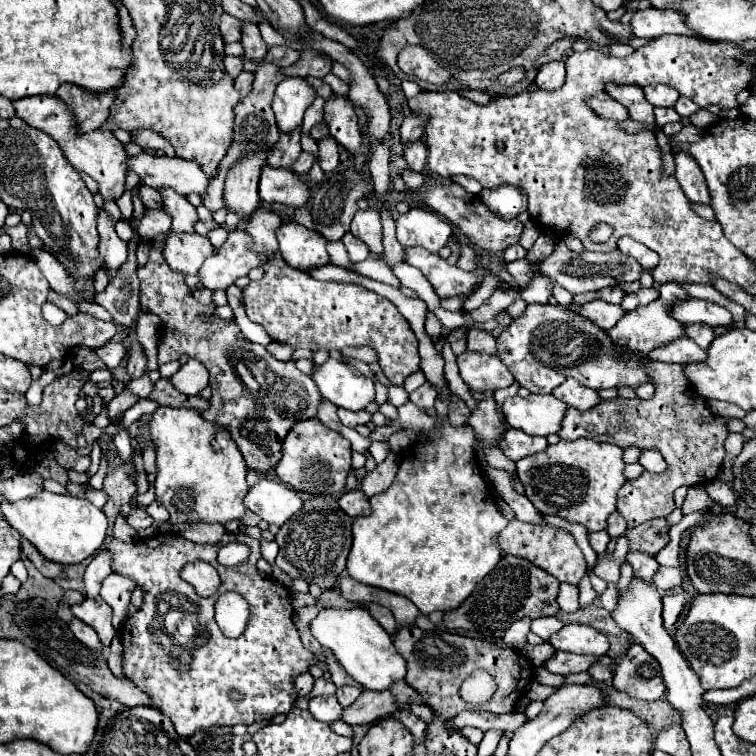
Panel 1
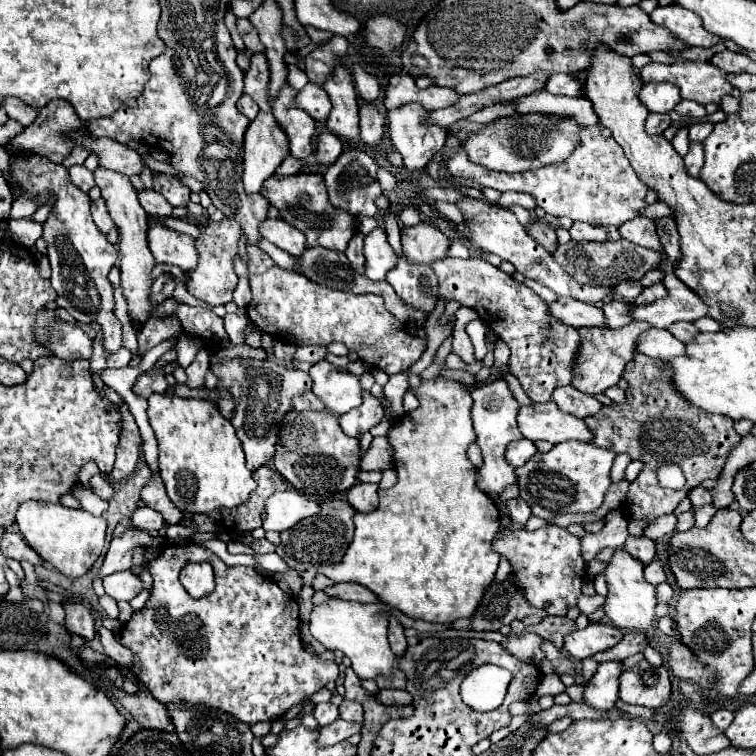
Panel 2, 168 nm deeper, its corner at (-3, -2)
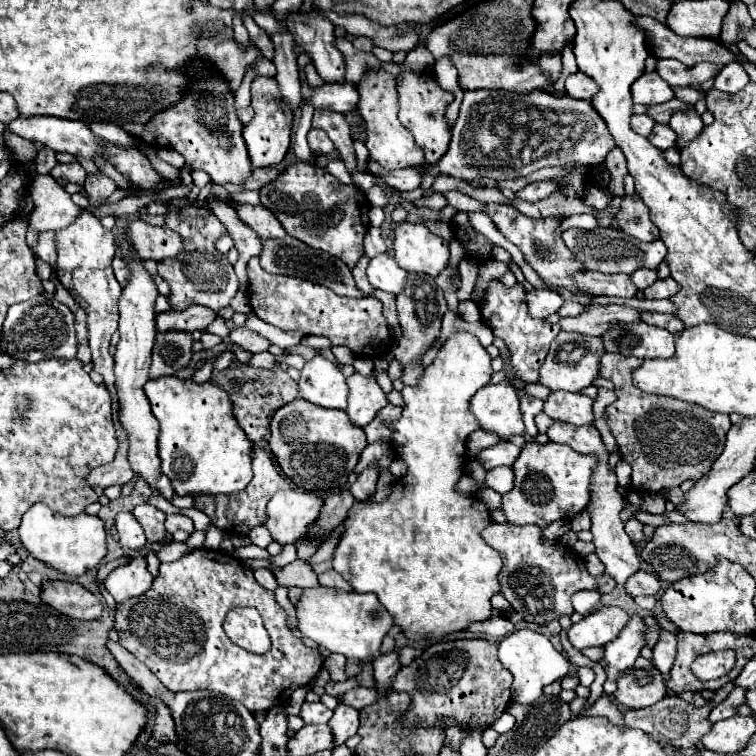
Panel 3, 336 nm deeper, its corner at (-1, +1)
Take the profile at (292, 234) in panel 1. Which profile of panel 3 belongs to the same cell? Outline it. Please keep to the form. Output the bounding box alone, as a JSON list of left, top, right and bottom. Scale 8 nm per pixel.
[233,202,285,238]

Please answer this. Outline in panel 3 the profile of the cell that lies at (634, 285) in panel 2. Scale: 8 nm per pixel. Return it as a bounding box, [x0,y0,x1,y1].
[631,268,657,290]

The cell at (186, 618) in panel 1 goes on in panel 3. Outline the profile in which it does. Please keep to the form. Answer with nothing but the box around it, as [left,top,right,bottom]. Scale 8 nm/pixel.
[115,548,323,712]

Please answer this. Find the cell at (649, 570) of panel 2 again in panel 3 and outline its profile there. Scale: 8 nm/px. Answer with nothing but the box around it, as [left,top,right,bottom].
[625,572,659,598]

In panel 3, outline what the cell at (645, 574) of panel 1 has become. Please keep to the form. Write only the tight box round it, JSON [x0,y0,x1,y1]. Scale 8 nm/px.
[625,516,645,544]

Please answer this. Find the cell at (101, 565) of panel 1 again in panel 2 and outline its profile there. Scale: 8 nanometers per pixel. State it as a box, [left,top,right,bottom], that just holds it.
[97,529,164,579]

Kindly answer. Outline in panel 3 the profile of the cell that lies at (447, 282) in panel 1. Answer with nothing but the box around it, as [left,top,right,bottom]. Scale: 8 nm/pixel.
[481,280,561,382]

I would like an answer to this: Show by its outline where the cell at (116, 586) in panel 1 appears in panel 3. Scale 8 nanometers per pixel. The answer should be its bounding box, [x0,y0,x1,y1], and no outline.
[105,556,153,602]

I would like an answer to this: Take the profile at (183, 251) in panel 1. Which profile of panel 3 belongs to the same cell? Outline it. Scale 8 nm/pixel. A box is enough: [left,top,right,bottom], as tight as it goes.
[127,220,183,260]

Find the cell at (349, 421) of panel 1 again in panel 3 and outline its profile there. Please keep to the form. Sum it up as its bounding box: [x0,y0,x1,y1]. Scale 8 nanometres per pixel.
[345,374,387,428]

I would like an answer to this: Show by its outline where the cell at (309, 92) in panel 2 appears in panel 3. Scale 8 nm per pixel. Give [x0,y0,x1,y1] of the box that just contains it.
[311,82,359,114]

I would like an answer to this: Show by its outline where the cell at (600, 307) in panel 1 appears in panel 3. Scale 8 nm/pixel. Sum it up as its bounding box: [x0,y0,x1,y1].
[525,288,563,318]

